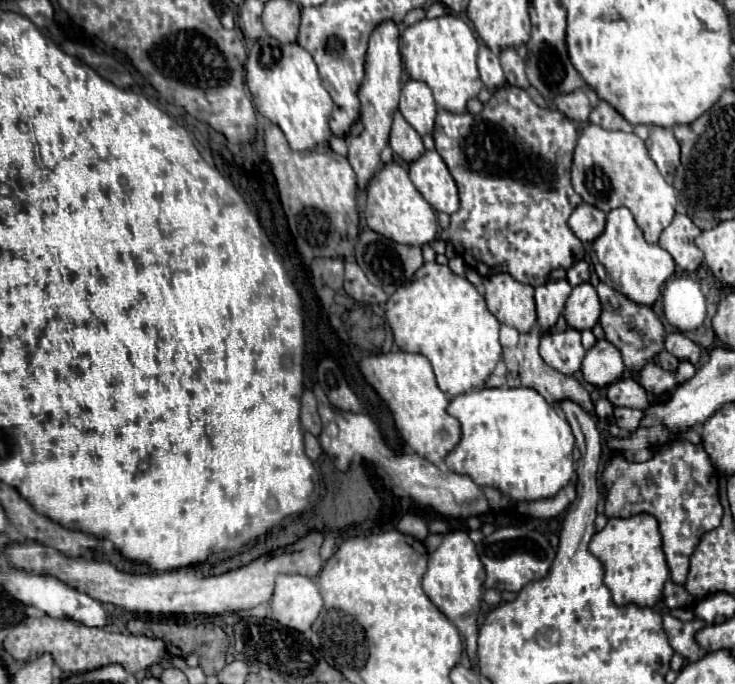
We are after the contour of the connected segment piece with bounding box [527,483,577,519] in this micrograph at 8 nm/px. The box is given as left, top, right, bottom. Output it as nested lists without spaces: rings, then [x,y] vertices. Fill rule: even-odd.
[[[572,483],[563,488],[554,498],[528,503],[527,514],[532,518],[555,517],[566,511],[576,496],[575,485]]]

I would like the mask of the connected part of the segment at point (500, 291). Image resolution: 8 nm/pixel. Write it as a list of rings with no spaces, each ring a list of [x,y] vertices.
[[[493,274],[483,280],[489,312],[505,326],[529,332],[537,322],[533,286],[513,280],[509,274]]]

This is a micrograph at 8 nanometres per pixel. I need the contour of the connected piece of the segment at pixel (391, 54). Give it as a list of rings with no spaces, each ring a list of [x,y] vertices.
[[[393,20],[381,22],[372,32],[367,49],[367,62],[365,62],[365,80],[359,88],[359,100],[361,100],[361,122],[365,130],[357,138],[347,138],[349,148],[349,164],[353,166],[357,174],[359,188],[365,188],[371,176],[375,174],[381,158],[381,150],[389,142],[391,122],[393,114],[397,110],[399,92],[401,92],[401,74],[403,74],[403,62],[399,51],[400,32]]]

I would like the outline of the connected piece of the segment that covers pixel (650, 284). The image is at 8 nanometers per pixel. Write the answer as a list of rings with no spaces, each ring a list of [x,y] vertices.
[[[615,208],[607,212],[605,230],[593,240],[591,262],[601,282],[613,286],[621,294],[629,296],[633,302],[643,306],[653,306],[661,294],[661,284],[675,272],[675,260],[659,244],[649,244],[643,238],[643,232],[633,220],[633,214],[627,208]]]

